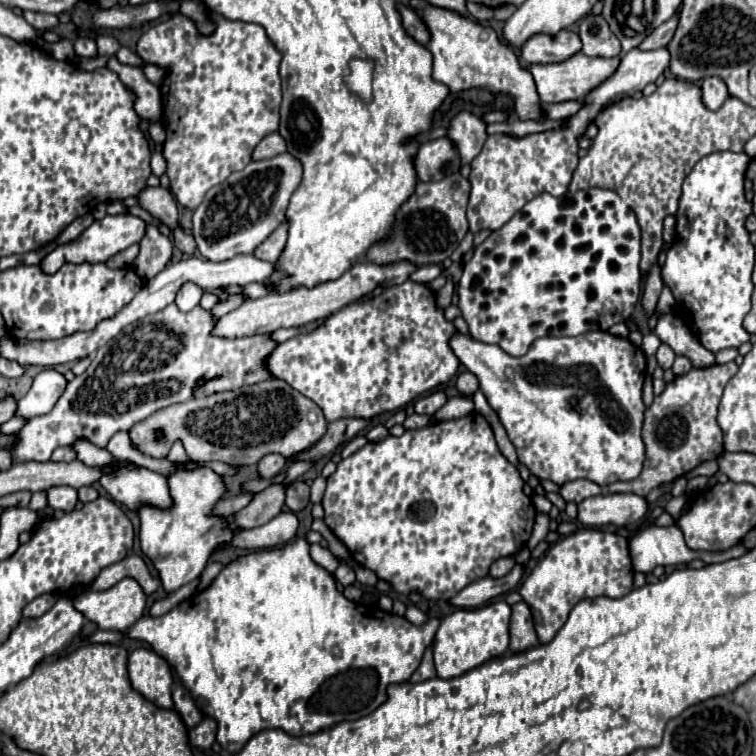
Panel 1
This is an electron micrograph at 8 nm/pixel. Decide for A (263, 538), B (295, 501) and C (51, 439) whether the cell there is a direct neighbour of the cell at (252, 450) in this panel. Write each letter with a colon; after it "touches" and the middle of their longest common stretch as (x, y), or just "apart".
A: apart
B: apart
C: touches (158, 409)

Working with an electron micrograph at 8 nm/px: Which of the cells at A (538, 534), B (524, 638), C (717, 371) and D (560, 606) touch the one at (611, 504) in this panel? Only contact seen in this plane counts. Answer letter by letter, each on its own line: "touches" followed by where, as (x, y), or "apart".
A: apart
B: apart
C: touches (625, 492)
D: touches (594, 527)

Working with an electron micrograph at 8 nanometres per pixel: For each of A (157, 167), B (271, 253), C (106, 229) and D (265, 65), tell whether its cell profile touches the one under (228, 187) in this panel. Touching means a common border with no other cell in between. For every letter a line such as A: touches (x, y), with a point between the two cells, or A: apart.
A: apart
B: touches (268, 236)
C: apart
D: touches (221, 182)

